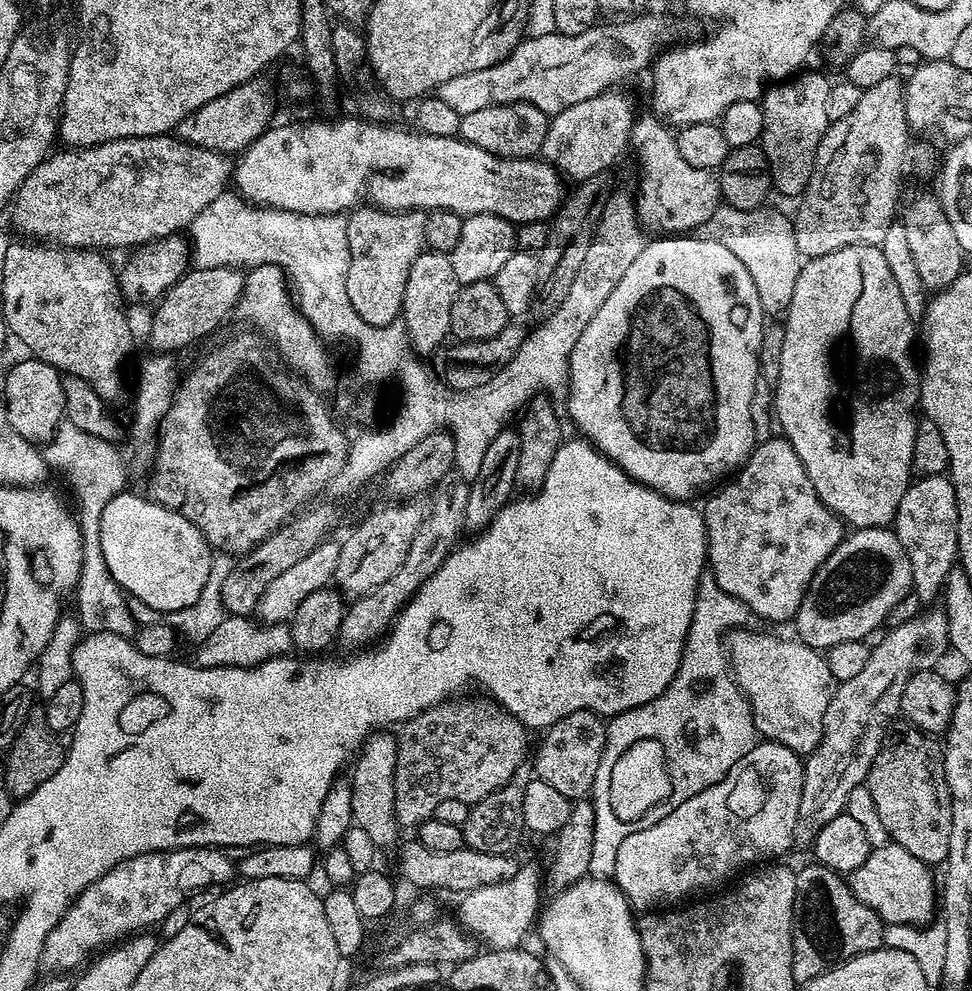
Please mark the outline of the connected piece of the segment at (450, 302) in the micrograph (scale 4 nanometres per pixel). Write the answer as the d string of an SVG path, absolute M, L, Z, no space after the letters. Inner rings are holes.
M425 250L418 258L414 258L414 266L410 266L410 278L406 278L402 313L408 336L412 339L413 352L421 357L428 356L436 347L439 349L445 343L444 339L449 339L451 310L459 297L461 287L458 278L454 278L454 266L450 266L450 255Z

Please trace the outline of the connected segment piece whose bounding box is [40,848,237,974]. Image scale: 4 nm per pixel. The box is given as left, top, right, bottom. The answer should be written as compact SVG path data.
M176 848L173 852L147 852L122 861L106 874L102 874L102 878L86 886L86 890L76 895L76 899L72 901L63 918L54 926L54 930L50 930L42 946L40 968L48 971L45 972L48 974L68 974L64 972L78 967L95 948L103 949L121 938L127 938L141 930L151 929L148 928L151 924L159 925L192 892L212 885L231 885L232 876L237 875L237 865L233 857L228 856L231 855L219 848Z

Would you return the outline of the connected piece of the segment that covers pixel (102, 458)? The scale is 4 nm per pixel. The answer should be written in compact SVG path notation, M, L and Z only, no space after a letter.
M65 419L58 425L50 443L43 449L44 461L48 463L49 469L58 468L72 483L72 492L76 495L75 507L78 509L80 532L100 532L102 510L106 510L106 502L125 491L124 460L116 446L115 443L98 438L86 430L78 430L74 422Z

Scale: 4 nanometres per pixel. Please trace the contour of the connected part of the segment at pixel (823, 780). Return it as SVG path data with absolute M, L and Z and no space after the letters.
M932 606L921 611L910 622L902 623L886 632L886 636L871 647L866 665L857 676L841 681L834 689L830 702L823 714L823 736L815 750L805 757L804 776L801 801L798 806L798 822L795 823L793 839L800 845L809 845L816 839L817 832L826 826L831 819L845 813L848 806L850 791L867 781L873 758L883 748L886 737L884 734L888 722L898 716L901 706L902 690L906 682L918 672L933 671L936 665L949 651L947 617L941 607Z

